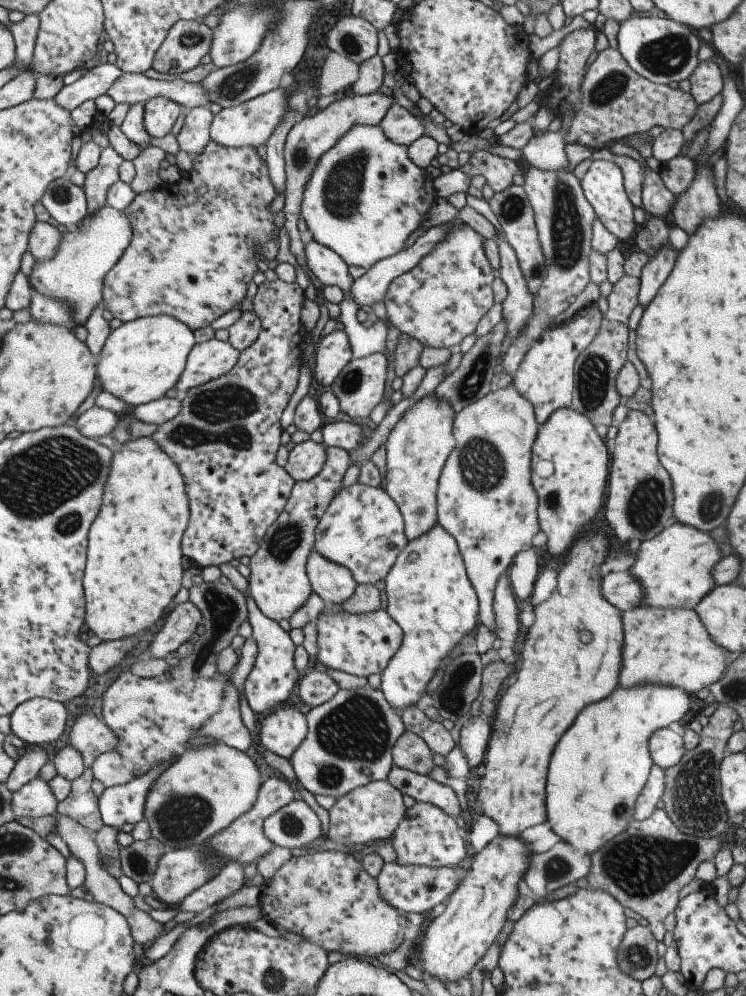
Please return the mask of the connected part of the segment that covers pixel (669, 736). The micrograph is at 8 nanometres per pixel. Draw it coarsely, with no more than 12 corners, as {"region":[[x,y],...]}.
{"region":[[670,728],[649,739],[655,766],[670,769],[684,756],[683,737]]}

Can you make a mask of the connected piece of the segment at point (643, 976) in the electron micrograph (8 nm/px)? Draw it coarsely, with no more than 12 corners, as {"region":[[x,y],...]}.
{"region":[[649,927],[627,930],[618,968],[634,980],[655,974],[658,940]]}

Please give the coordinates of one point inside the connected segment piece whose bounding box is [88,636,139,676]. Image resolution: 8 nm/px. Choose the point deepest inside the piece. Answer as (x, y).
(105, 656)

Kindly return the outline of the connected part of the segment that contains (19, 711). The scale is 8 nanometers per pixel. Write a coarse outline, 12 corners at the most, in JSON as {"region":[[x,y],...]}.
{"region":[[35,697],[10,715],[25,745],[57,741],[66,730],[62,702]]}

